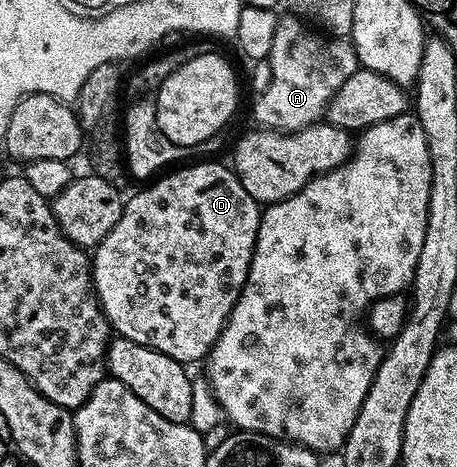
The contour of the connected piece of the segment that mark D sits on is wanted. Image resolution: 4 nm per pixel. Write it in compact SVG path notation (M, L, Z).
M198 162L195 166L185 166L178 168L183 168L183 170L175 169L173 172L163 173L161 177L147 185L151 185L147 190L140 191L135 198L127 197L125 199L122 215L120 220L116 220L112 232L108 232L108 236L104 236L104 240L93 247L92 273L98 302L102 305L106 319L110 321L111 331L117 337L127 338L136 344L144 344L148 348L156 348L160 352L164 352L164 356L172 356L172 360L191 364L190 362L198 361L201 363L209 355L210 349L214 347L216 340L222 335L222 329L226 327L226 322L230 318L232 308L240 296L242 286L246 283L246 277L250 271L254 245L256 244L256 232L262 219L262 210L257 200L248 196L248 192L244 192L244 184L240 184L237 174L229 165L221 166L218 162Z

